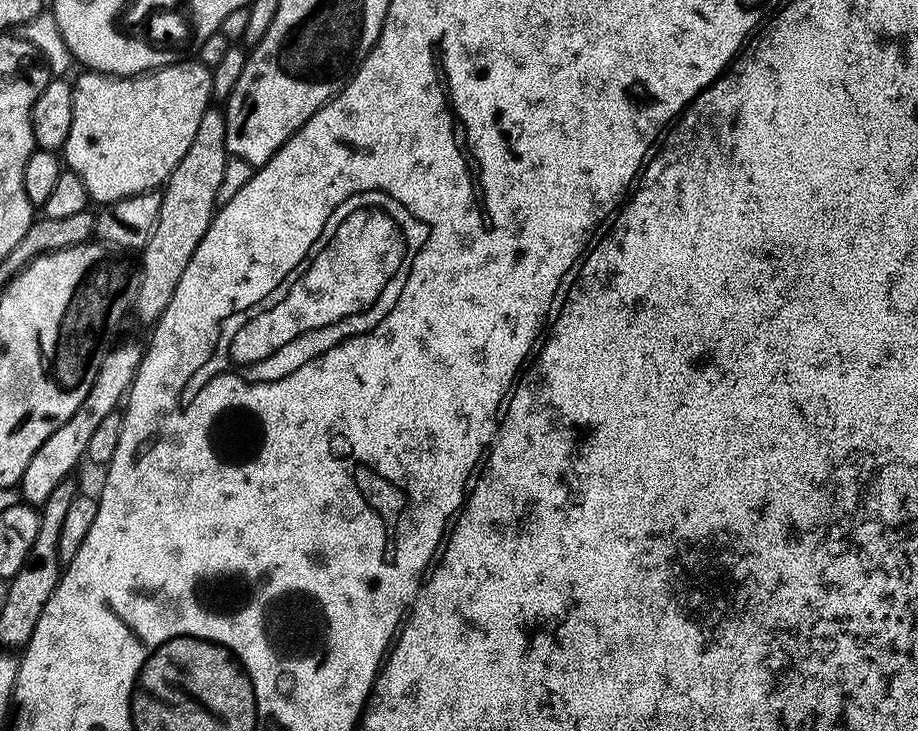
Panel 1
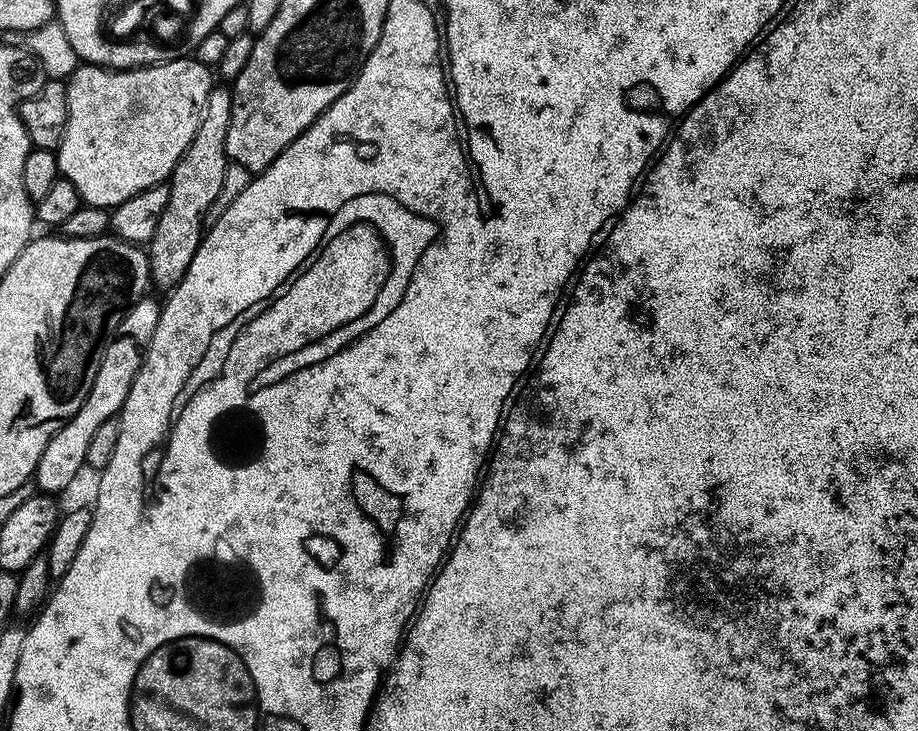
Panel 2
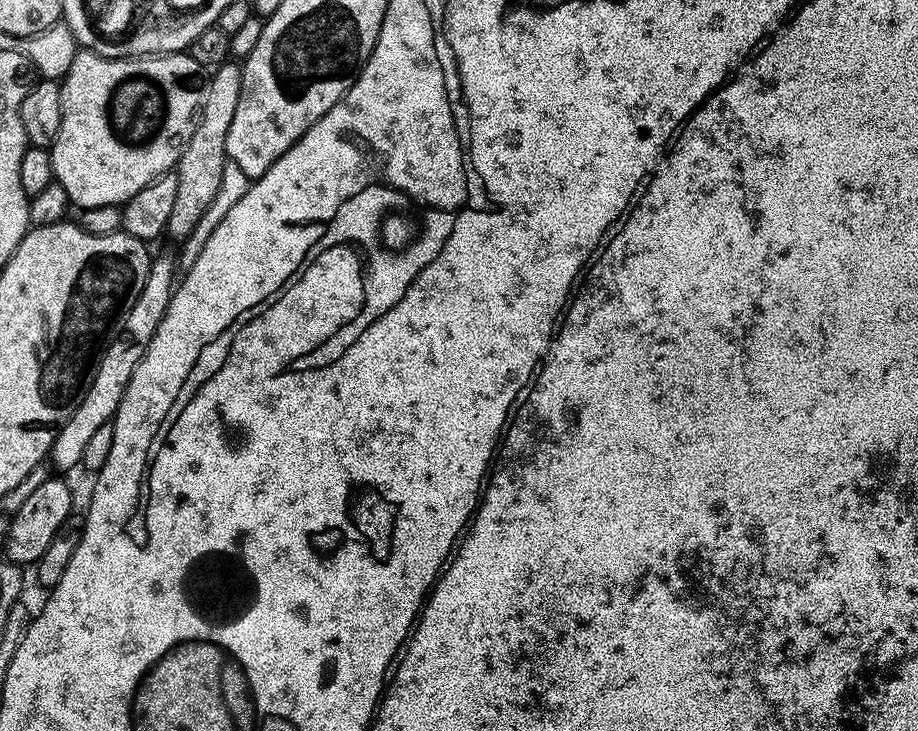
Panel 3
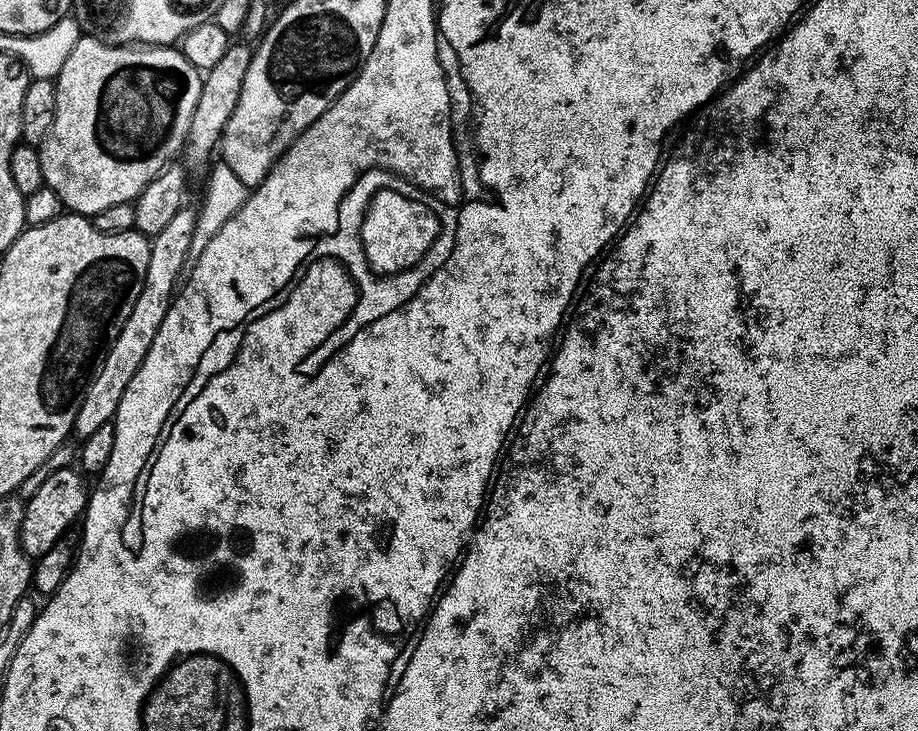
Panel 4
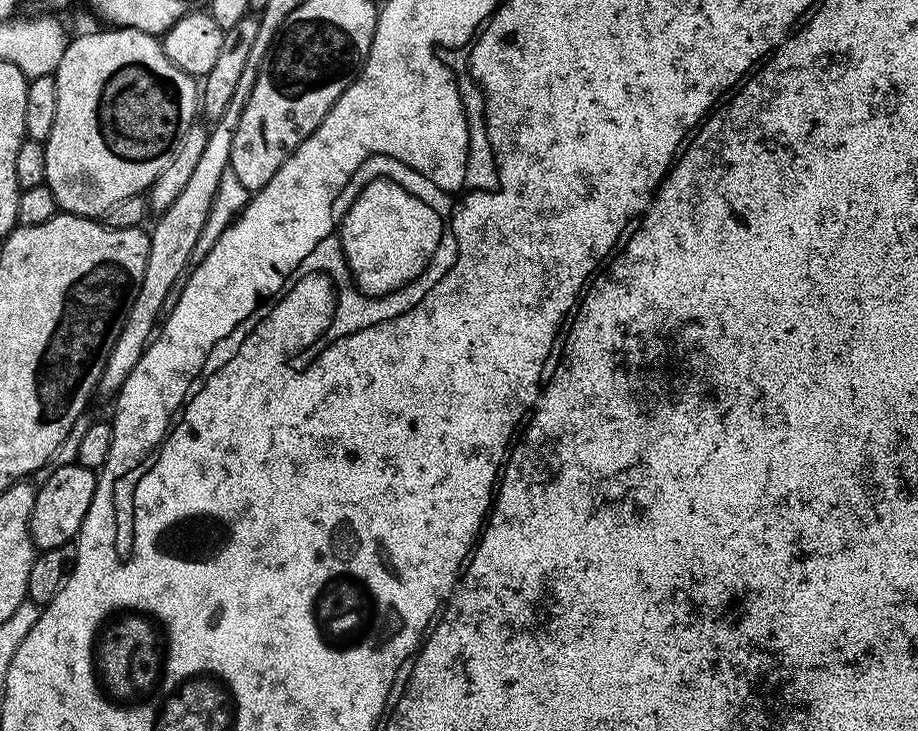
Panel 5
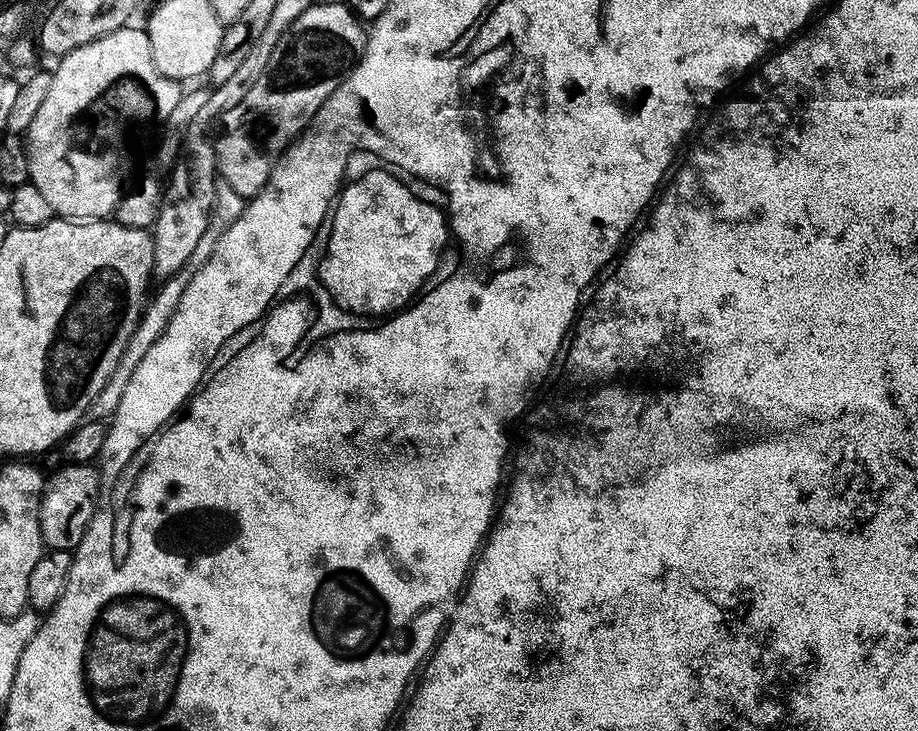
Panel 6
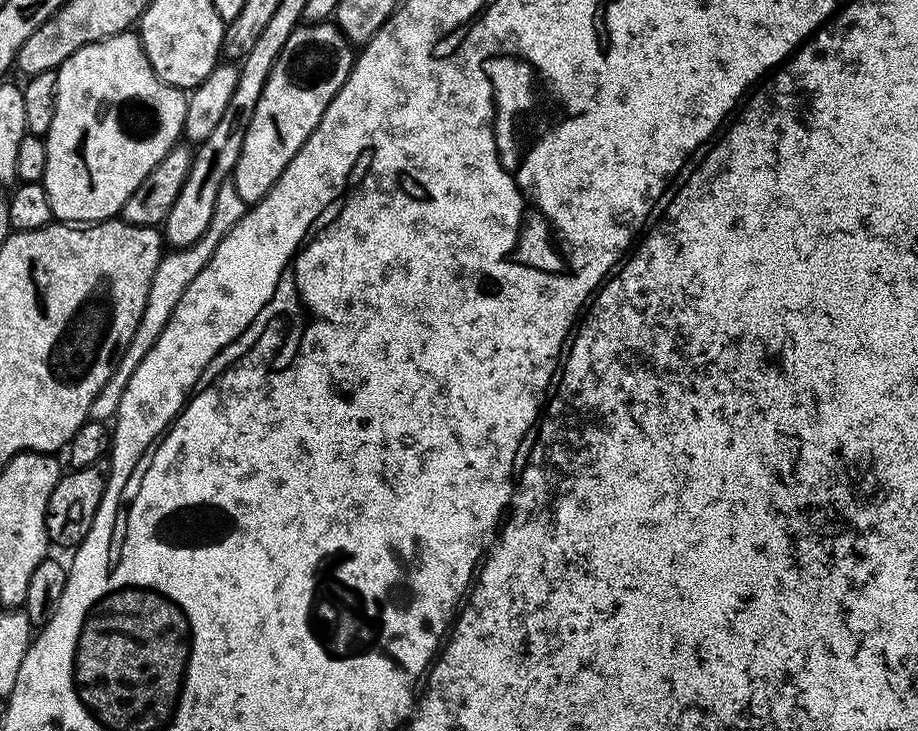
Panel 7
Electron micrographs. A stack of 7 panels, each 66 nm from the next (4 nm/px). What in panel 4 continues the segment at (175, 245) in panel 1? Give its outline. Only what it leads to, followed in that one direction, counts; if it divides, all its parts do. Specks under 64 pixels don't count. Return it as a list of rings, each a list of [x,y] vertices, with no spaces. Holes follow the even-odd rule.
[[[229,43],[226,54],[222,54],[220,61],[203,73],[202,94],[198,94],[198,106],[190,122],[186,145],[186,156],[189,156],[196,164],[206,163],[207,165],[213,159],[212,152],[214,156],[219,149],[226,126],[234,114],[234,106],[238,106],[238,98],[242,94],[242,82],[246,78],[246,70],[250,70],[253,53],[253,49],[247,43],[239,43]]]

